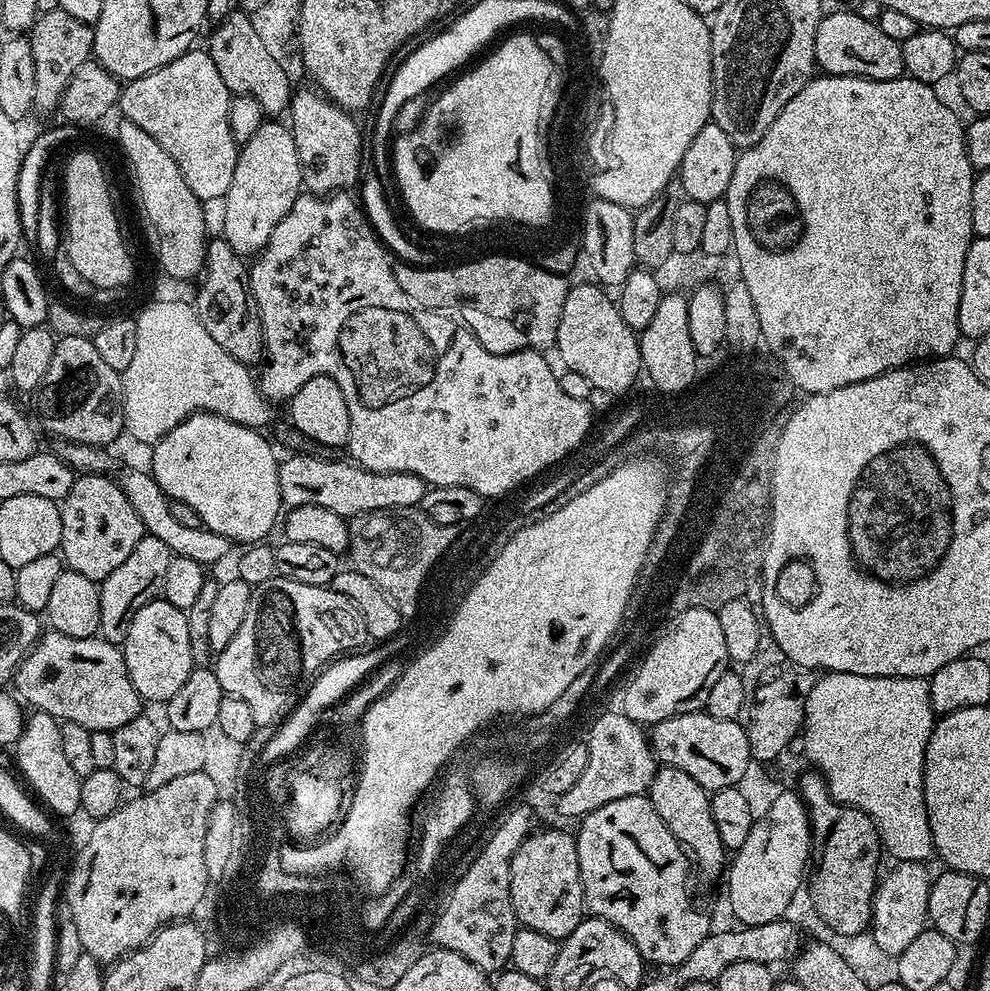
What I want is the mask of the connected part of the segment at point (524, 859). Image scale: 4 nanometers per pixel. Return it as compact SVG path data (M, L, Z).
M539 829L518 846L510 862L510 902L523 927L561 942L585 919L582 874L578 870L576 838L571 831Z

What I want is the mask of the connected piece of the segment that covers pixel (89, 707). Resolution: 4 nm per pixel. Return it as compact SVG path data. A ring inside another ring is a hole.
M45 631L17 666L15 684L15 695L25 705L33 704L31 707L35 711L50 714L61 722L78 722L78 726L86 726L92 732L113 733L118 726L126 726L126 722L142 712L138 690L134 690L134 682L130 682L130 674L126 674L123 651L99 634L90 638L70 638L61 632Z

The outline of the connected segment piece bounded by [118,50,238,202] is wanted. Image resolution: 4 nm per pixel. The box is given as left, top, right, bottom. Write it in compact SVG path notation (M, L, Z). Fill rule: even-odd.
M189 50L174 62L154 70L137 80L129 80L120 89L119 115L123 119L134 122L134 126L142 126L150 138L154 138L174 158L174 162L182 170L182 178L186 178L186 186L194 190L200 201L223 201L230 190L230 182L234 182L234 166L238 145L234 134L230 134L230 102L233 93L228 91L226 82L222 82L222 74L218 74L218 66L207 54L207 51Z

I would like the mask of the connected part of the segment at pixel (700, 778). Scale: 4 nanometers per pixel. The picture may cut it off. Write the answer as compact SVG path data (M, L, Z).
M707 710L678 714L674 718L666 718L662 722L651 725L650 743L657 761L665 768L680 768L694 782L698 782L709 793L723 788L735 788L746 771L746 766L753 762L750 754L750 742L746 738L746 730L742 730L739 719L727 720L714 718Z

